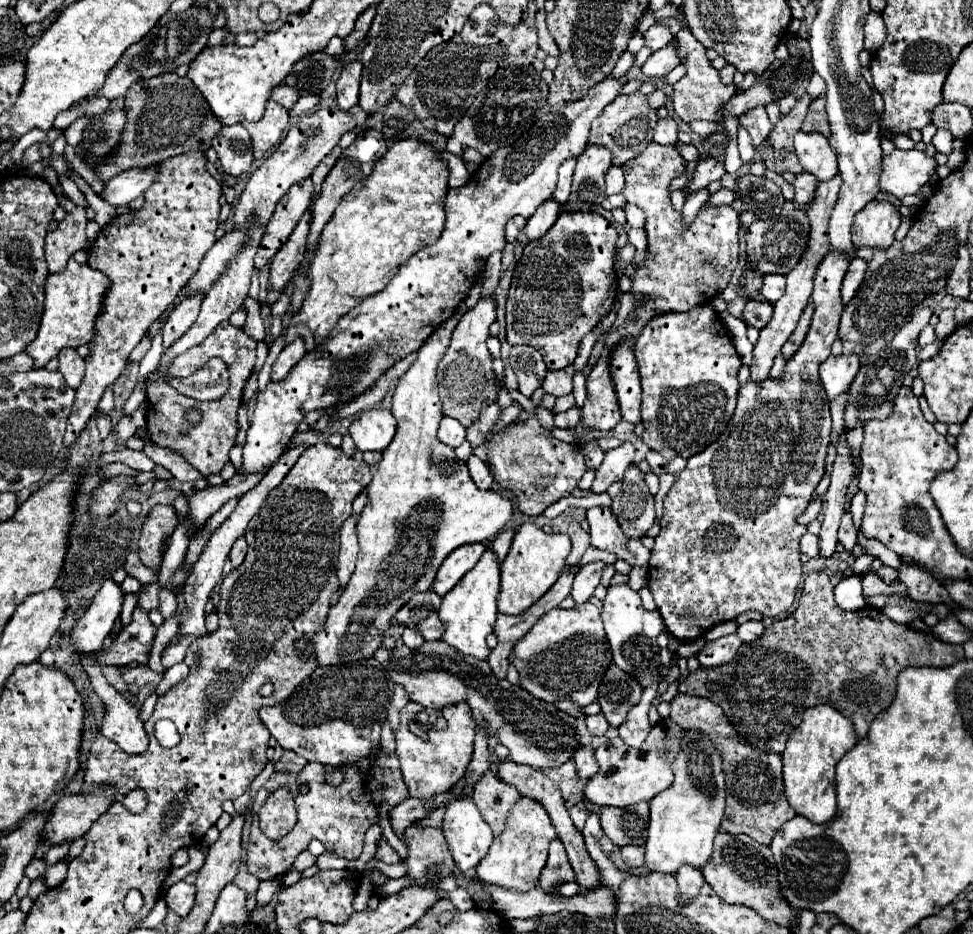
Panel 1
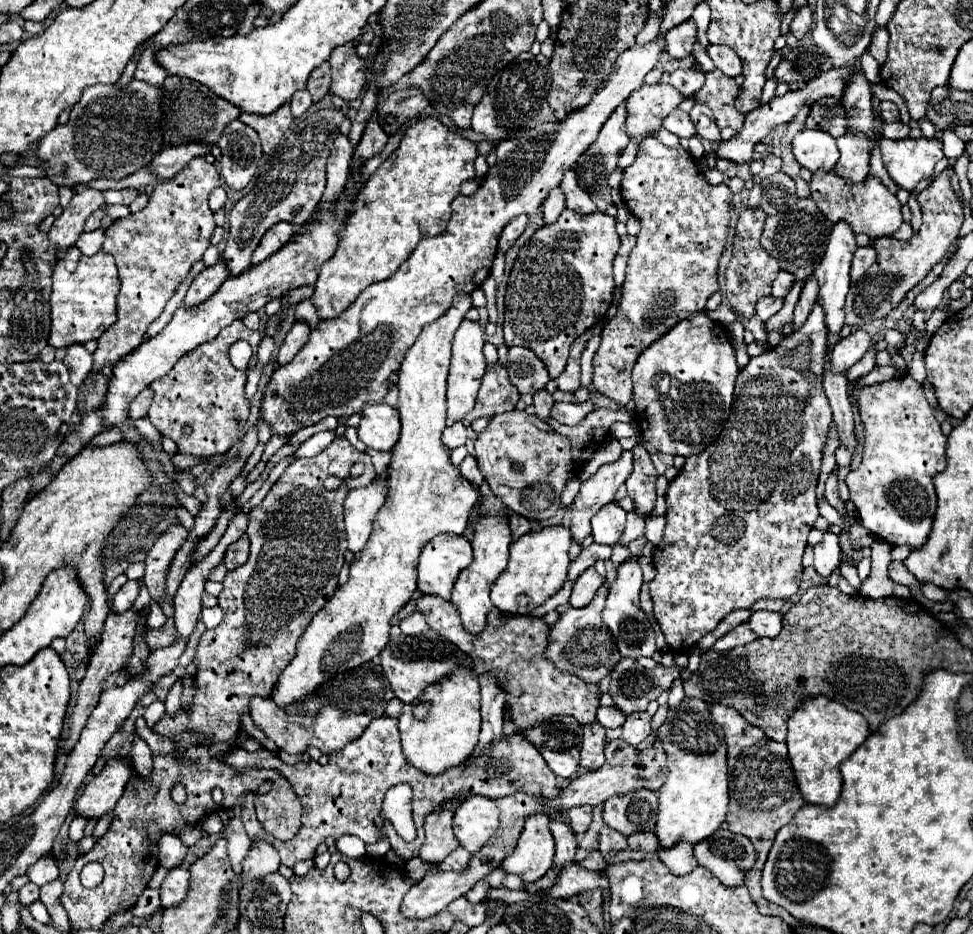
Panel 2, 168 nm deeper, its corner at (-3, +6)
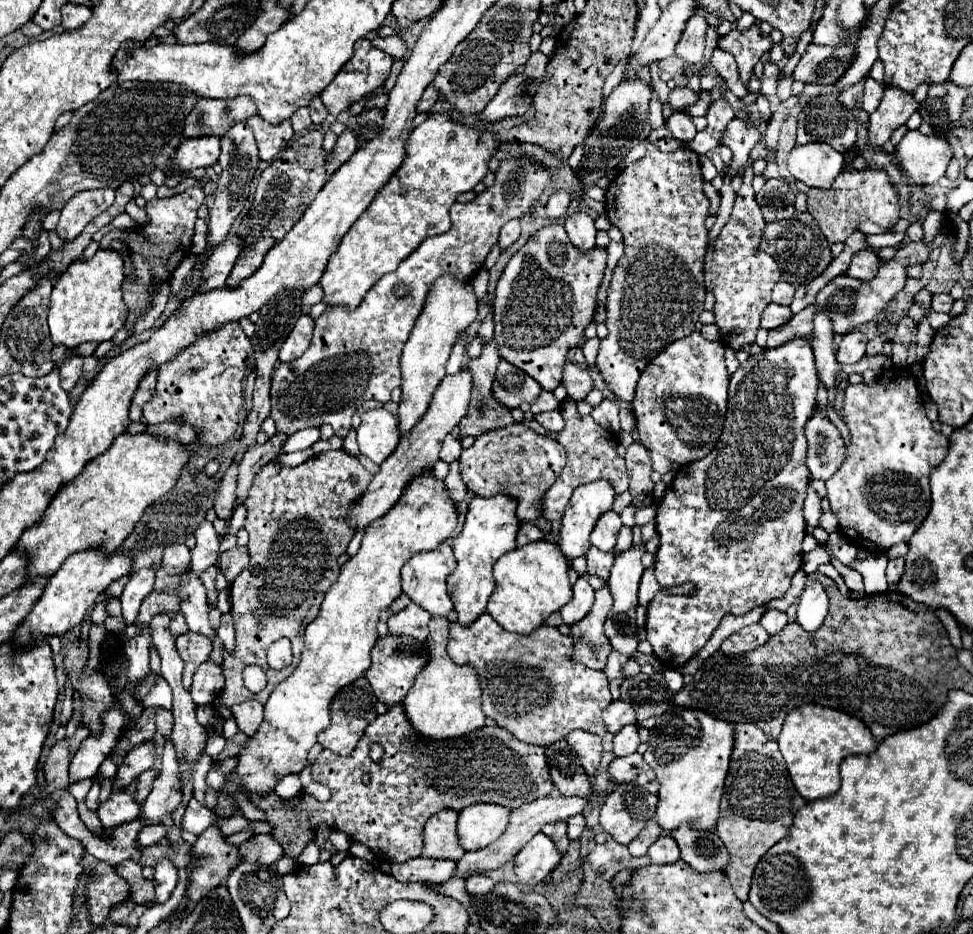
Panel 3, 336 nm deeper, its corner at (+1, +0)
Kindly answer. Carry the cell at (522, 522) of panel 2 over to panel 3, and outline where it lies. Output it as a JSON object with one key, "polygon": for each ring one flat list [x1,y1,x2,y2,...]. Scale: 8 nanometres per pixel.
{"polygon":[[521,524,517,532,517,546,525,546,529,542,541,540,545,534,535,526,535,524]]}

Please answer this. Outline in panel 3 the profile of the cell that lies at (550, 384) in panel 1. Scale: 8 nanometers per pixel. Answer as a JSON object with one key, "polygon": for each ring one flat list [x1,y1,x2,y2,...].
{"polygon":[[575,346,567,352,567,360,563,366,563,384,567,388,567,398,575,402,583,400,593,388,593,380,589,376,581,346]]}

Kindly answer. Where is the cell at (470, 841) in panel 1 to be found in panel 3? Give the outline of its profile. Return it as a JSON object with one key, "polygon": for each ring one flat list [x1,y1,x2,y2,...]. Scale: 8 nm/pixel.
{"polygon":[[471,804,459,812,457,836,463,850,479,850,495,842,507,828,509,808,497,804]]}

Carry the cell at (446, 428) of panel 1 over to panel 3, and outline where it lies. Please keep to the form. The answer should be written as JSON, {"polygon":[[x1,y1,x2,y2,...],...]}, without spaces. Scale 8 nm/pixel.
{"polygon":[[449,434,449,436,445,436,445,440,443,440,443,446,441,446,439,458,445,460,445,462,453,462,453,460,459,458,461,450,463,450,463,446,461,446,459,438,455,438,453,434]]}

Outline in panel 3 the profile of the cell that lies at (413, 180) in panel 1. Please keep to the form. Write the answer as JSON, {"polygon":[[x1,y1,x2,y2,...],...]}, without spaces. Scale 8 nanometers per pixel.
{"polygon":[[447,112,429,114,429,118,417,126,407,142,405,142,405,160,399,166,399,170,389,178,389,182,377,192,369,208,357,218,357,222,349,228,349,232,343,236,337,252,331,256,327,270,321,278,321,288,325,292,323,302,327,306,345,306,349,310,355,310,367,290,385,274,397,270,397,266,425,240,435,234,445,234,445,230,451,228,449,208,455,204,457,196,463,192,473,190,477,182,483,180,487,174,487,162,493,156,493,150,499,146,497,134,483,130,483,128,467,128,449,118]]}

